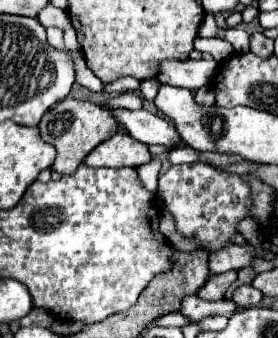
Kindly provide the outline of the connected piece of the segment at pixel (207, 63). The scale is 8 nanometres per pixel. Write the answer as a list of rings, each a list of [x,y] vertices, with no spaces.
[[[185,59],[185,61],[163,61],[157,73],[157,81],[173,87],[185,87],[191,91],[197,91],[201,87],[207,87],[217,71],[215,59]]]

